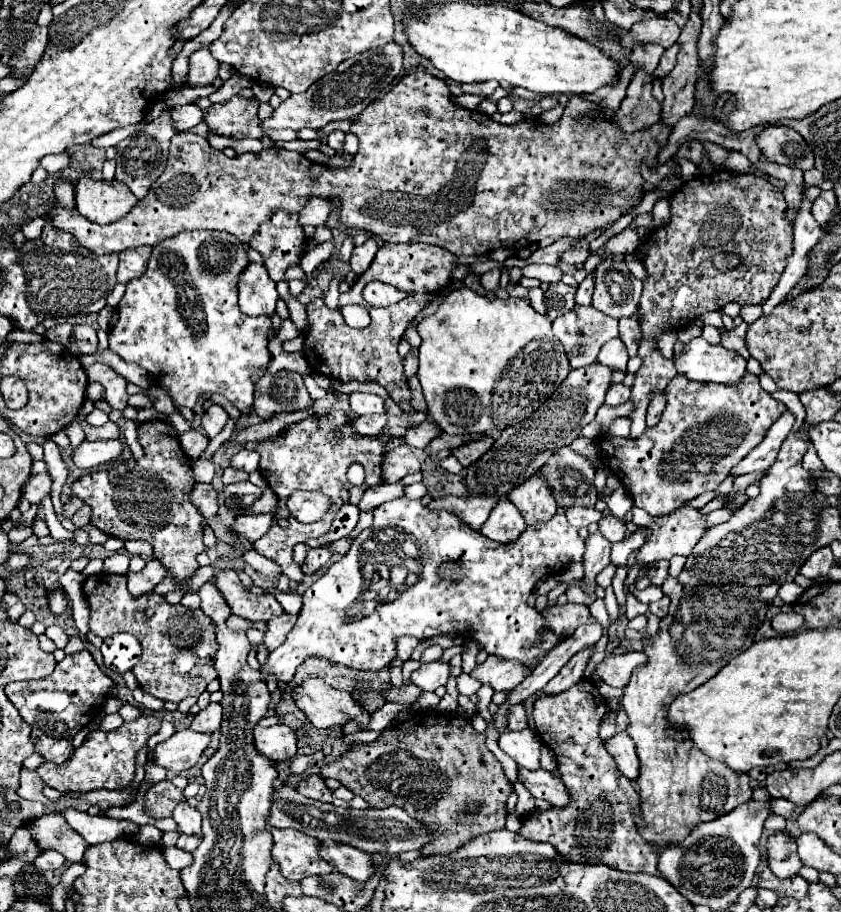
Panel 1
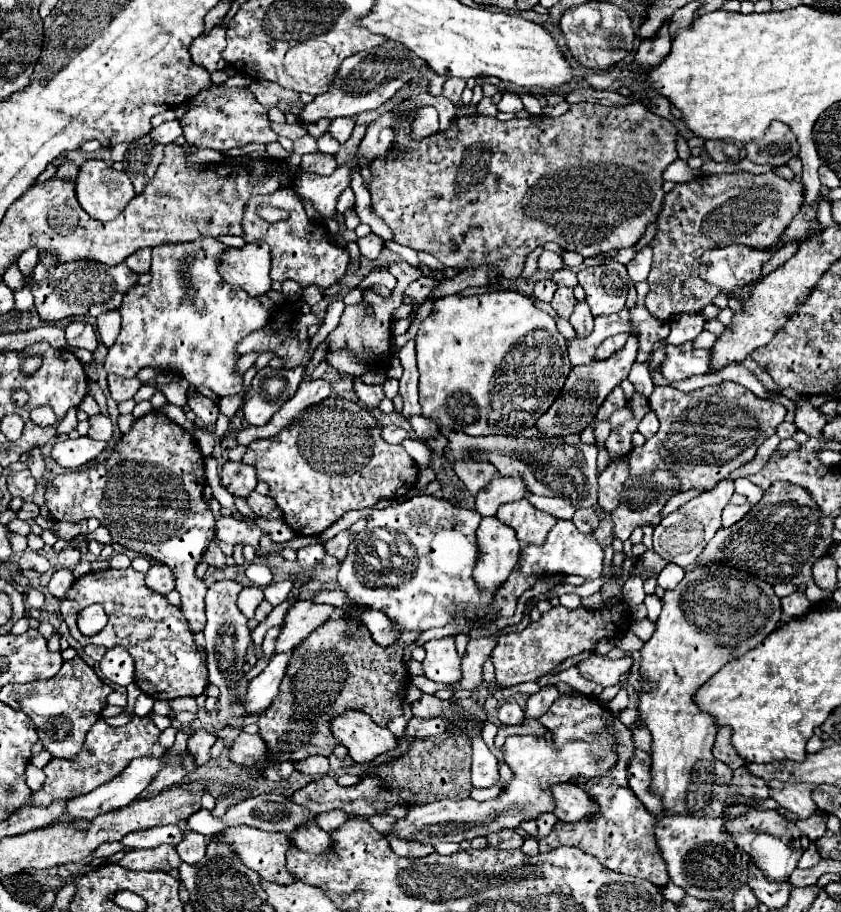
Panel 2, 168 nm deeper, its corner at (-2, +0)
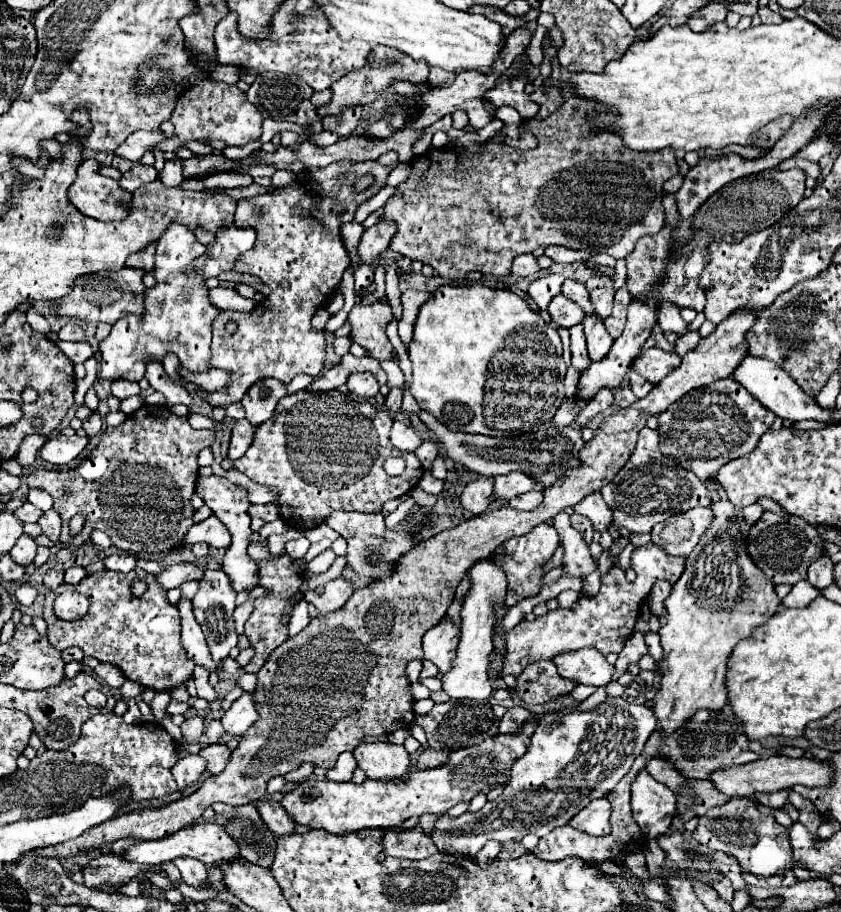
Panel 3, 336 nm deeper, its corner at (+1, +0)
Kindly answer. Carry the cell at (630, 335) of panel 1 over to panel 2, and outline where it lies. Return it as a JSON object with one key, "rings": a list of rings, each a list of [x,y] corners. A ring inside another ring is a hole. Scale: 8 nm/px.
{"rings":[[[647,280],[635,283],[637,292],[636,307],[630,309],[630,331],[636,333],[638,337],[638,361],[646,363],[652,351],[652,345],[660,339],[666,339],[670,333],[668,323],[662,323],[658,319],[654,319],[646,307],[644,307],[645,296],[649,292],[649,285]]]}

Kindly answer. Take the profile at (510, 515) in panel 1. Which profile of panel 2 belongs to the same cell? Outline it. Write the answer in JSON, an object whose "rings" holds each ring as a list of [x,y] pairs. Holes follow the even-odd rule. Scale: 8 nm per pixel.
{"rings":[[[482,517],[476,537],[480,559],[474,569],[474,579],[478,587],[498,589],[518,565],[520,541],[514,529],[498,517]]]}

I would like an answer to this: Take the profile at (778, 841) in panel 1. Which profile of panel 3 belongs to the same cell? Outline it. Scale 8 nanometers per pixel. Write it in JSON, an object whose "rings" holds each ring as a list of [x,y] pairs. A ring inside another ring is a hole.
{"rings":[[[733,797],[725,805],[711,807],[705,815],[699,817],[699,825],[691,837],[701,845],[723,851],[729,857],[735,857],[745,871],[757,877],[771,877],[775,873],[785,873],[789,871],[791,865],[791,845],[787,839],[787,829],[779,825],[773,817],[763,815],[757,809],[755,801],[747,797]]]}

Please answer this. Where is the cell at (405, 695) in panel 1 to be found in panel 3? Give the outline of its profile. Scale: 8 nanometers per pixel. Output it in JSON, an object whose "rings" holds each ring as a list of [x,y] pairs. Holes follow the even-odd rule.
{"rings":[[[451,699],[451,703],[436,703],[427,715],[415,715],[415,725],[425,729],[431,749],[447,749],[447,751],[479,745],[487,737],[495,737],[499,733],[499,721],[491,705],[487,701],[469,701],[469,699]]]}

